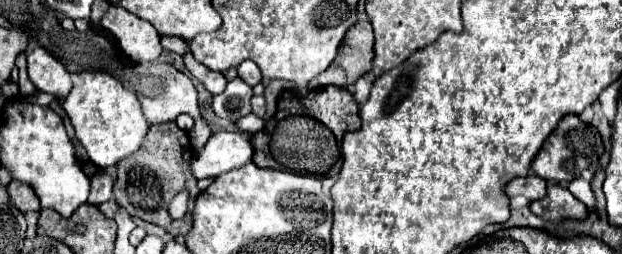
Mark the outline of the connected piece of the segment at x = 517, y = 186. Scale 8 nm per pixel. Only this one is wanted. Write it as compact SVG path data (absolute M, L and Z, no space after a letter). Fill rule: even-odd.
M528 174L524 178L514 178L510 184L504 186L504 192L506 196L524 196L528 198L530 202L534 200L540 200L544 194L546 194L546 180L536 176L536 174Z

